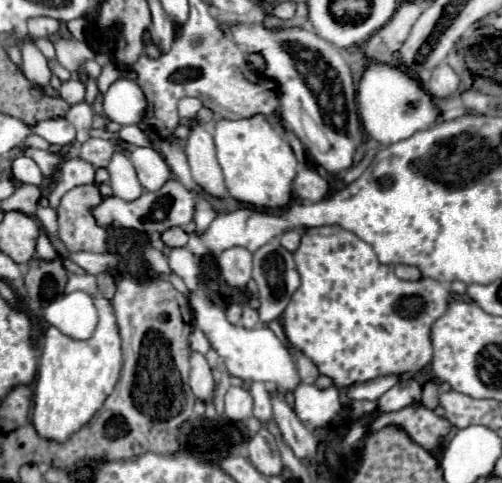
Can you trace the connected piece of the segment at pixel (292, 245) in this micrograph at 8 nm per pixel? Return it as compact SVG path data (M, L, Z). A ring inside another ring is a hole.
M290 230L290 232L286 232L286 234L282 234L282 246L286 248L286 250L290 250L290 252L294 252L296 248L298 248L298 244L300 244L300 232L298 230Z

